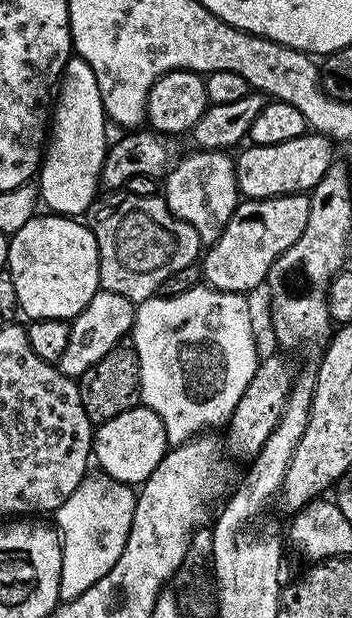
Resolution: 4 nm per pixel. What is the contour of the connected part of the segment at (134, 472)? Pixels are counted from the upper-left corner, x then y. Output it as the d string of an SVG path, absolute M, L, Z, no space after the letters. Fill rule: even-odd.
M137 405L97 426L92 451L105 476L129 485L140 485L156 469L169 447L163 420L150 408Z

